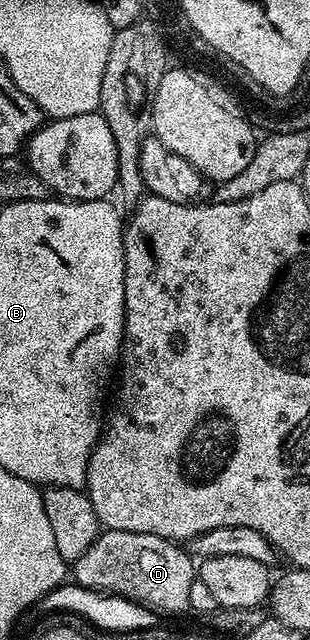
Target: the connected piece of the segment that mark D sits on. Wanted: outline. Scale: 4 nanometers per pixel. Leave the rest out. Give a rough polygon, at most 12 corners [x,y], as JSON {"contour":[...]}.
{"contour":[[104,529],[71,564],[78,586],[164,617],[198,577],[179,542]]}

